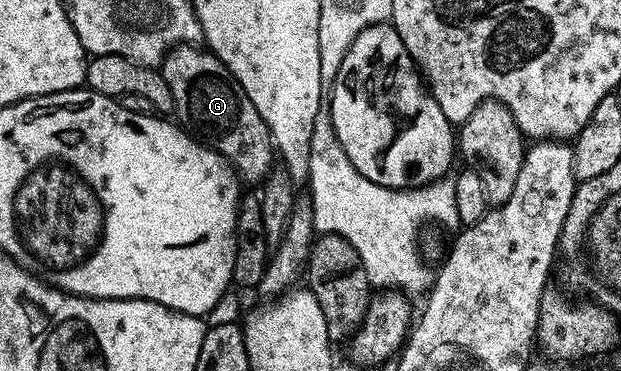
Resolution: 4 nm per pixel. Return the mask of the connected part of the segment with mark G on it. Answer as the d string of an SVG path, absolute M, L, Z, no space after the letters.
M177 44L163 58L161 71L173 90L174 119L200 144L220 152L231 163L240 181L258 185L273 167L273 141L265 118L249 102L249 94L214 52L195 44Z

